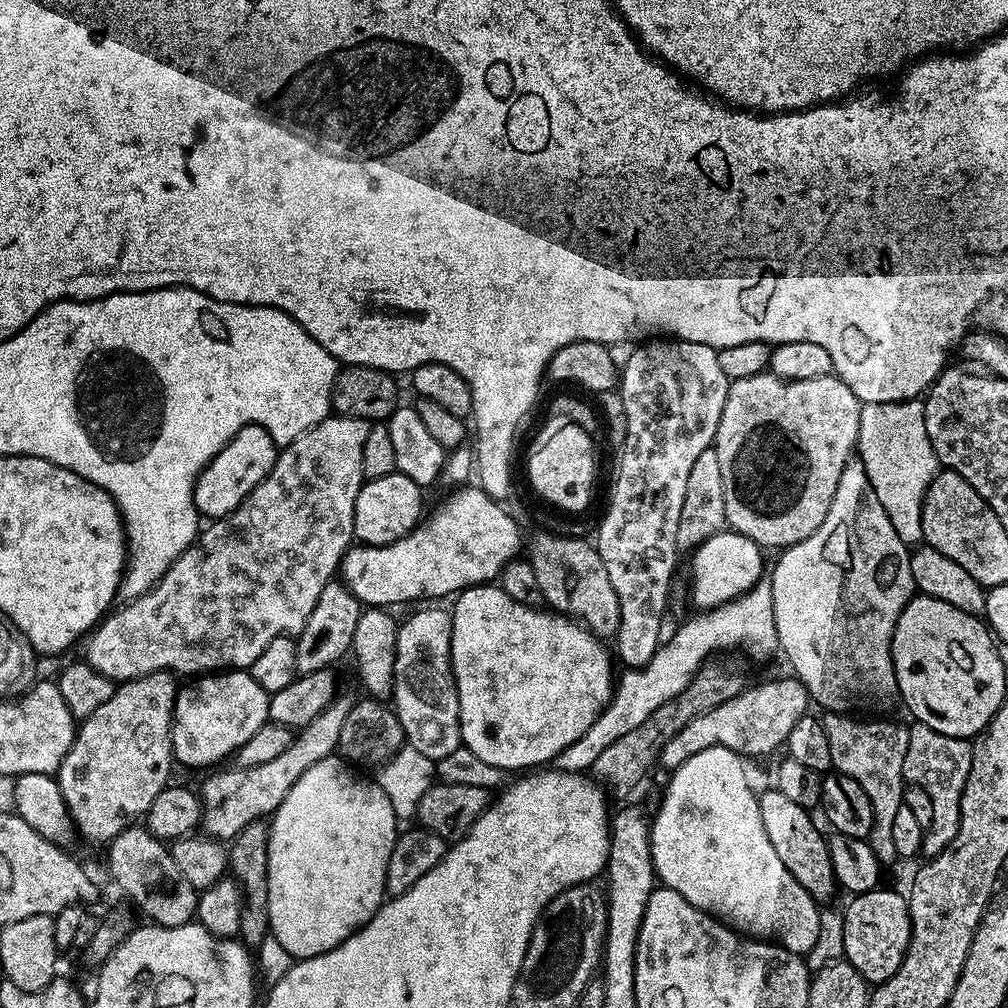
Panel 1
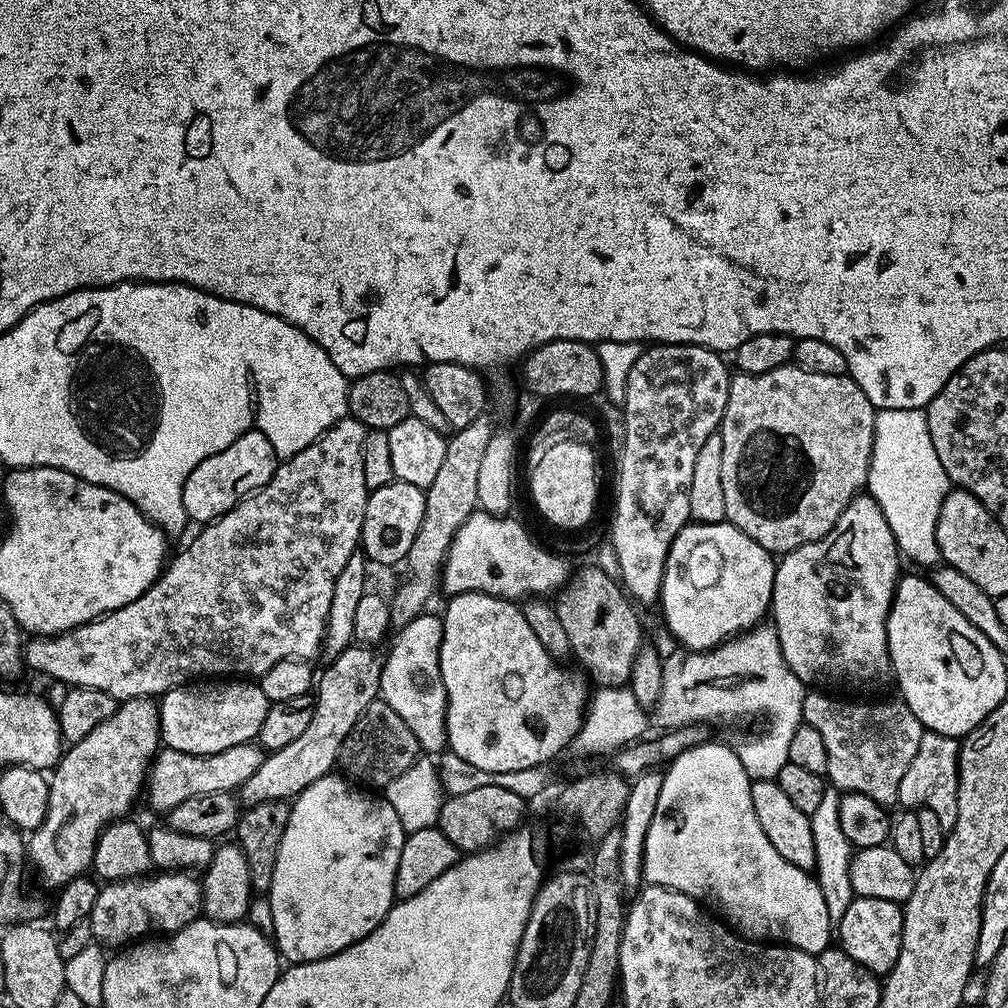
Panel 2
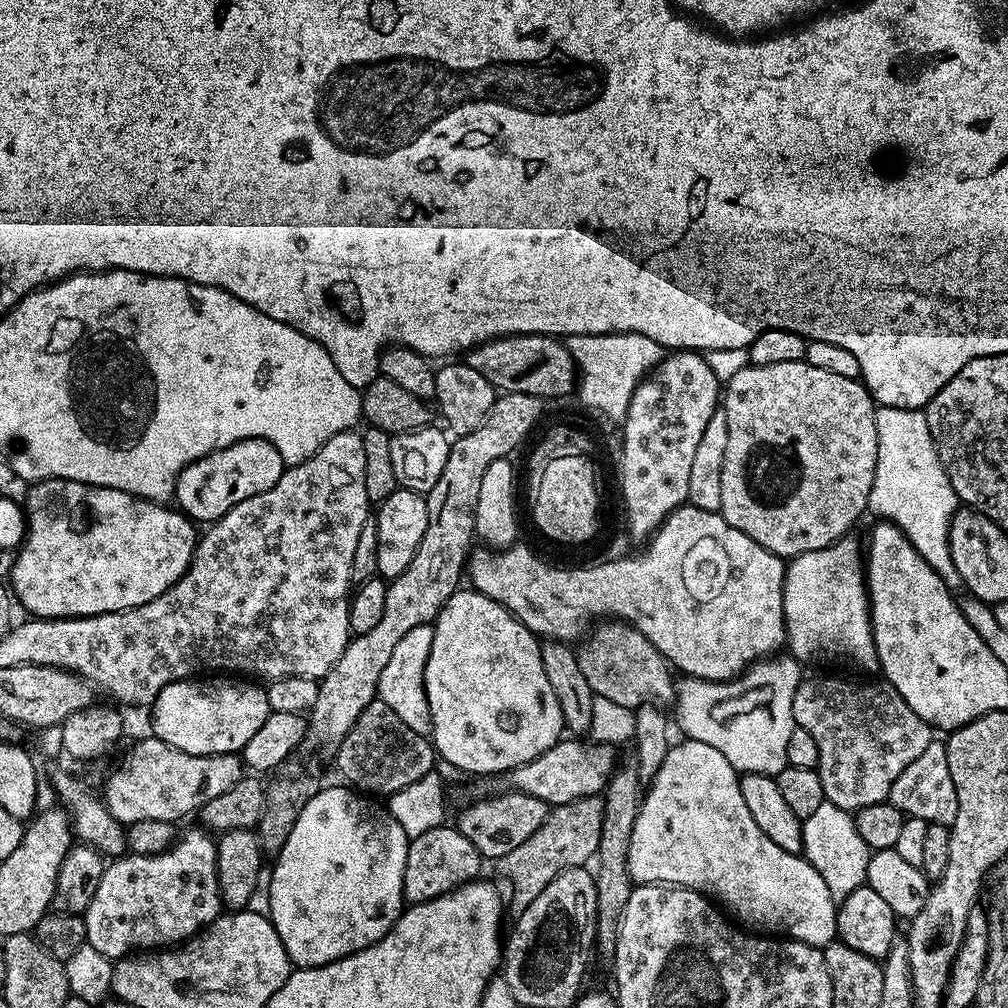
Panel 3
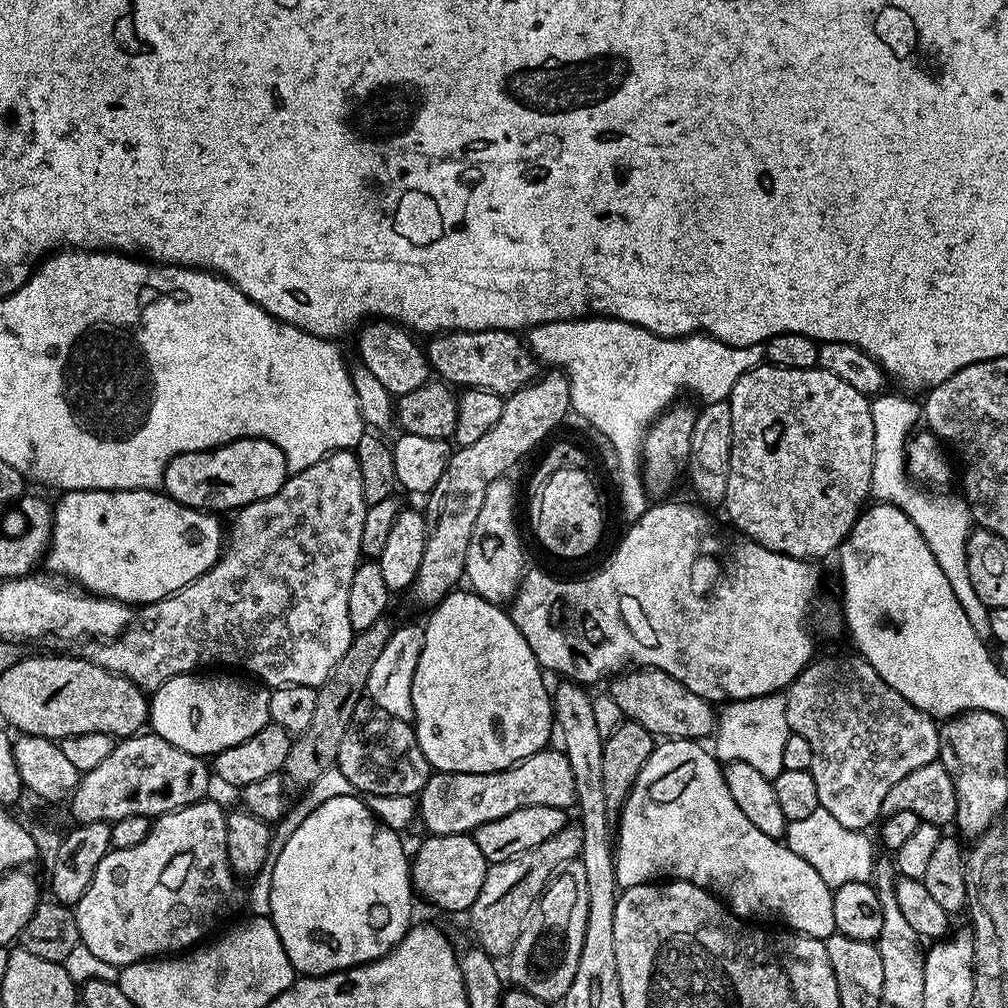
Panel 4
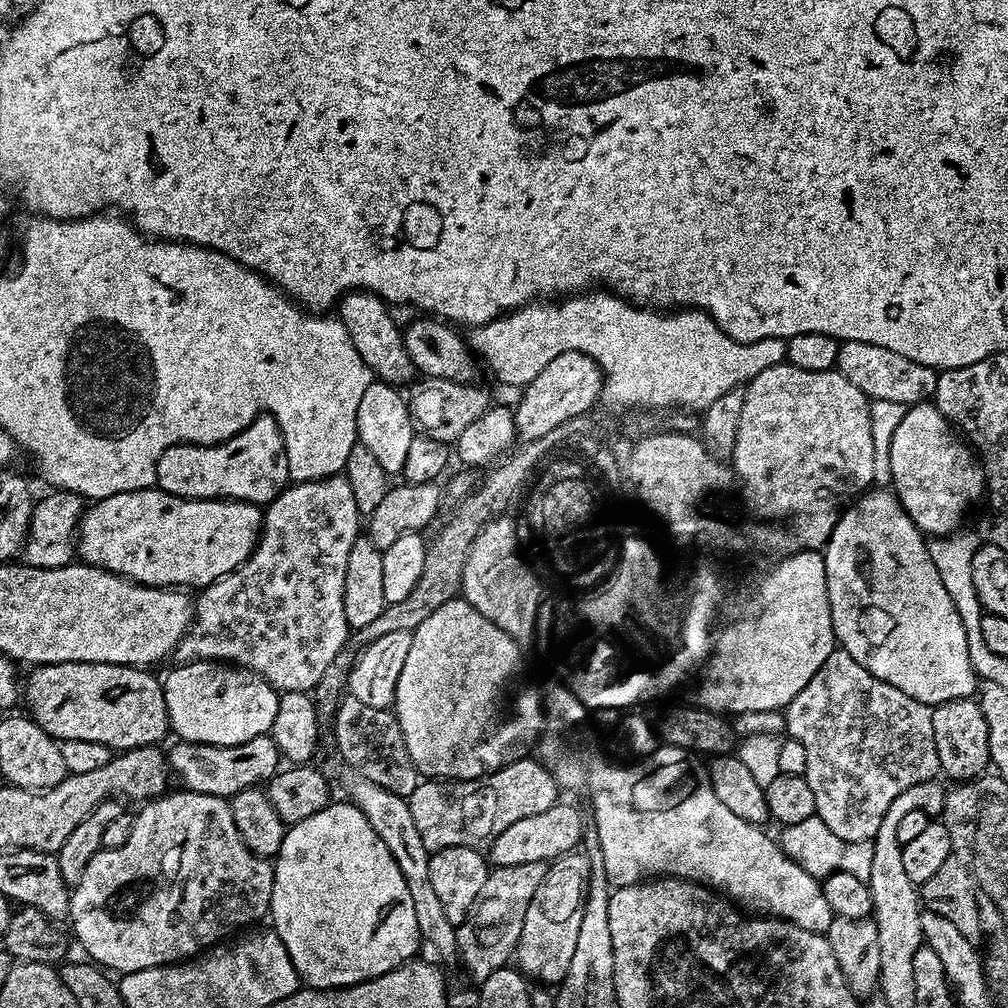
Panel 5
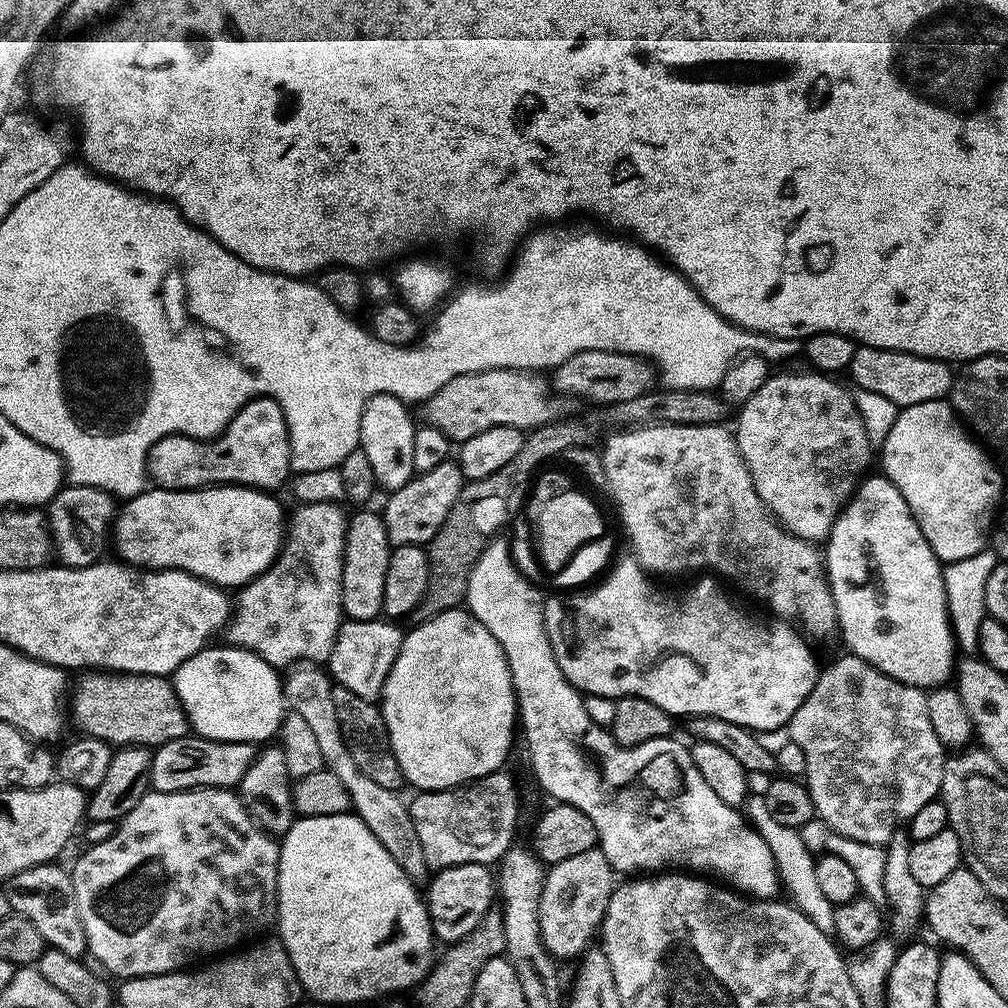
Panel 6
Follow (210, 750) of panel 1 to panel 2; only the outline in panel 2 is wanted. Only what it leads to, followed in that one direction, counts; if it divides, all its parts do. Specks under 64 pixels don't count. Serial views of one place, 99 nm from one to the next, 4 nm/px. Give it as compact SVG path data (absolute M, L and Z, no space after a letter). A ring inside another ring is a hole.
M200 682L195 686L172 688L159 697L160 705L160 738L163 747L182 750L186 754L201 755L200 720L204 724L216 724L208 732L212 740L216 740L217 749L229 748L238 743L244 732L240 724L228 729L228 716L253 716L256 722L264 720L268 713L269 702L266 694L262 694L256 682Z

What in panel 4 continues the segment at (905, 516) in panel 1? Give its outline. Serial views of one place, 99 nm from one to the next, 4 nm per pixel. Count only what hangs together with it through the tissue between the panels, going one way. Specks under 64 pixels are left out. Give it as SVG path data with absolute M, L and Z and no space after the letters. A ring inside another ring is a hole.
M880 394L871 401L872 405L872 417L874 418L874 466L872 467L872 491L871 495L875 497L877 501L885 504L893 504L898 510L902 510L906 514L906 518L910 518L910 522L914 522L914 526L918 526L918 534L922 534L922 538L926 538L926 546L930 546L930 554L934 554L934 562L938 562L938 566L942 566L942 574L946 574L946 582L950 582L950 590L954 590L954 598L958 598L958 606L962 606L962 610L966 610L966 618L970 618L970 626L974 626L974 630L979 636L985 638L990 637L990 618L988 617L989 609L982 602L982 598L978 598L978 593L974 591L974 582L970 582L970 569L966 567L966 542L968 541L968 535L972 533L974 527L974 521L972 518L972 510L968 507L967 500L956 496L940 496L944 494L933 494L927 487L921 486L917 481L913 480L908 474L908 461L906 459L908 455L908 441L913 435L914 429L921 423L922 420L922 408L919 403L916 404L912 400L907 400L904 396L888 396L889 394Z

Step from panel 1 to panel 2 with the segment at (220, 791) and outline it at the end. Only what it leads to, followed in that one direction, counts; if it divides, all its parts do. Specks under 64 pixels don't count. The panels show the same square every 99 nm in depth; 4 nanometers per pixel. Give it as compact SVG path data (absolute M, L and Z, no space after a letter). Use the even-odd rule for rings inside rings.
M350 646L345 652L338 654L338 658L327 661L325 668L328 669L321 676L319 673L318 676L318 687L314 692L314 711L307 726L302 729L299 736L294 738L294 742L282 746L282 750L277 752L268 752L262 766L258 766L258 770L254 770L254 774L245 782L242 796L245 796L243 796L245 801L248 799L249 805L267 800L291 801L299 796L302 790L306 790L306 786L318 782L337 767L342 742L346 742L346 734L350 734L350 730L354 726L354 722L358 722L362 710L366 710L366 706L370 706L370 702L374 702L380 696L380 679L384 661L381 653L378 654L376 651L377 649L372 646Z

